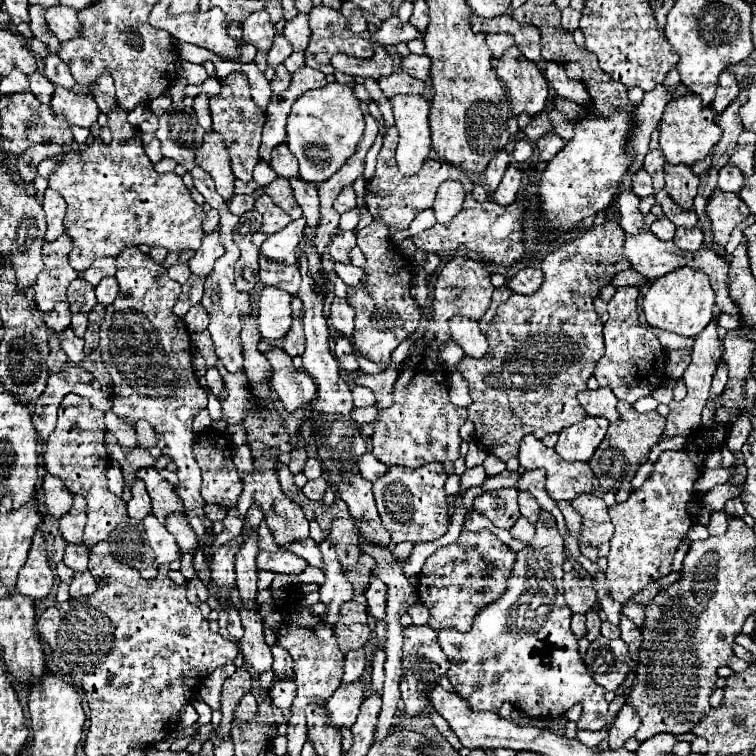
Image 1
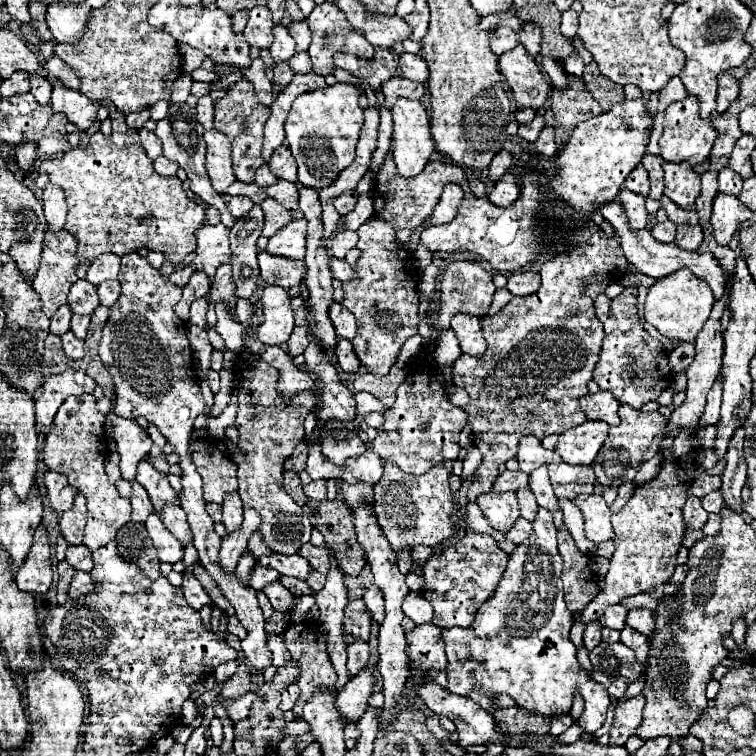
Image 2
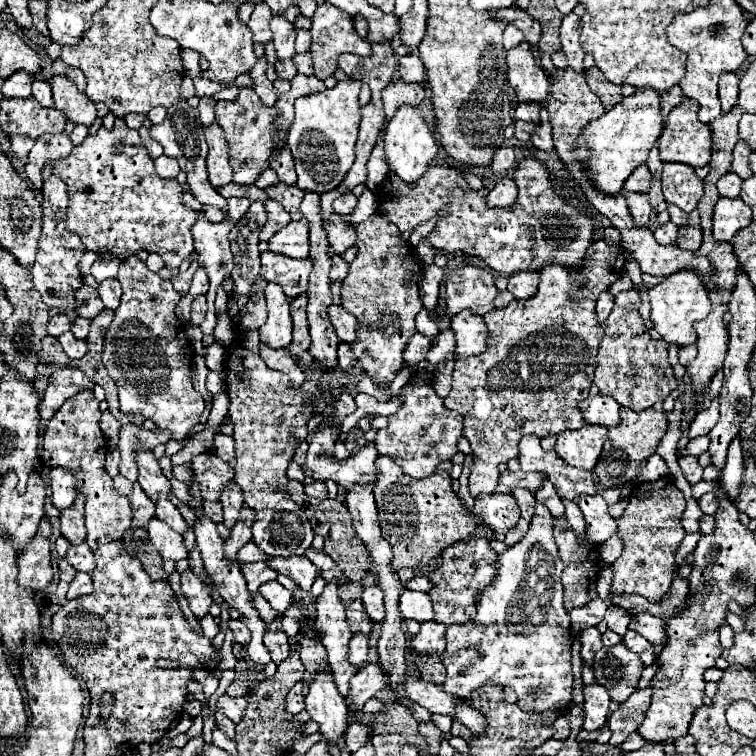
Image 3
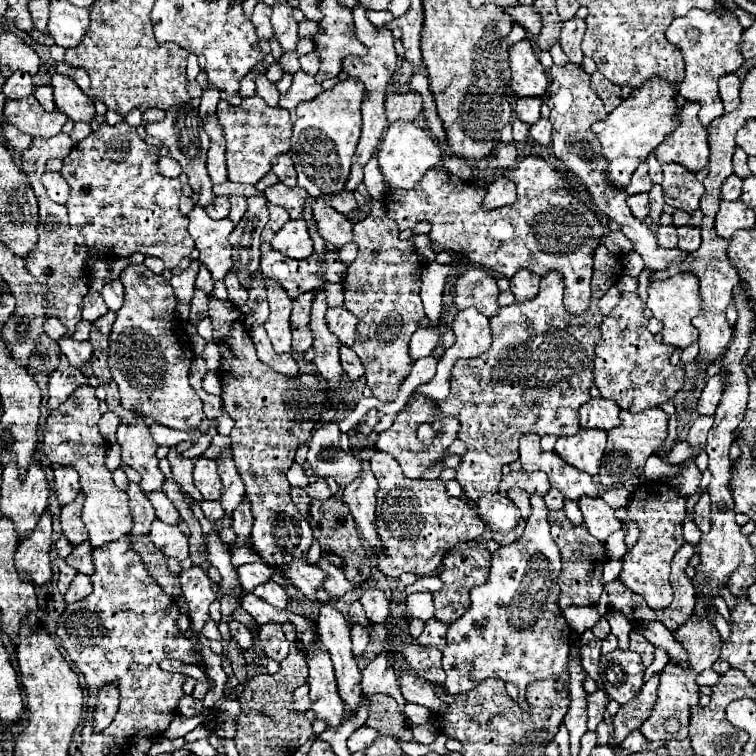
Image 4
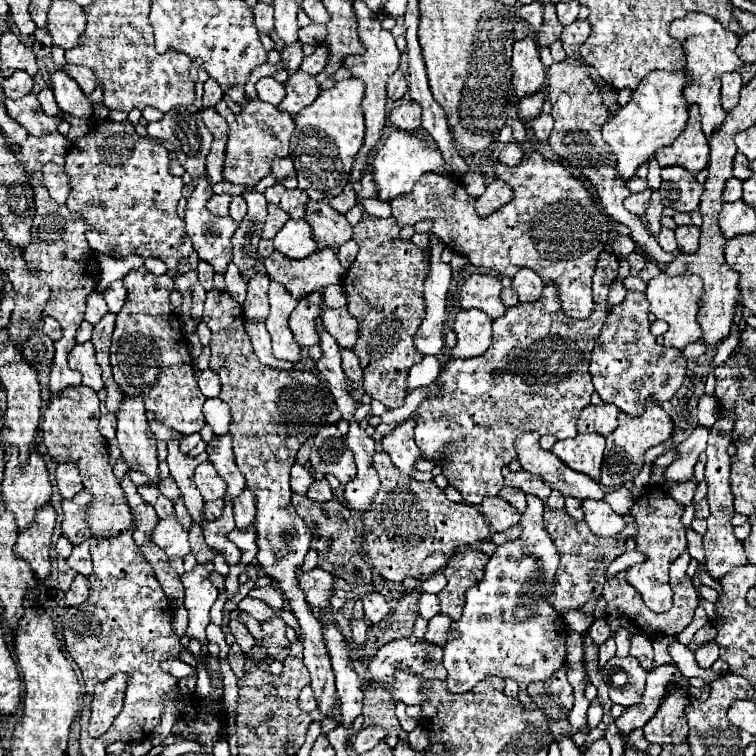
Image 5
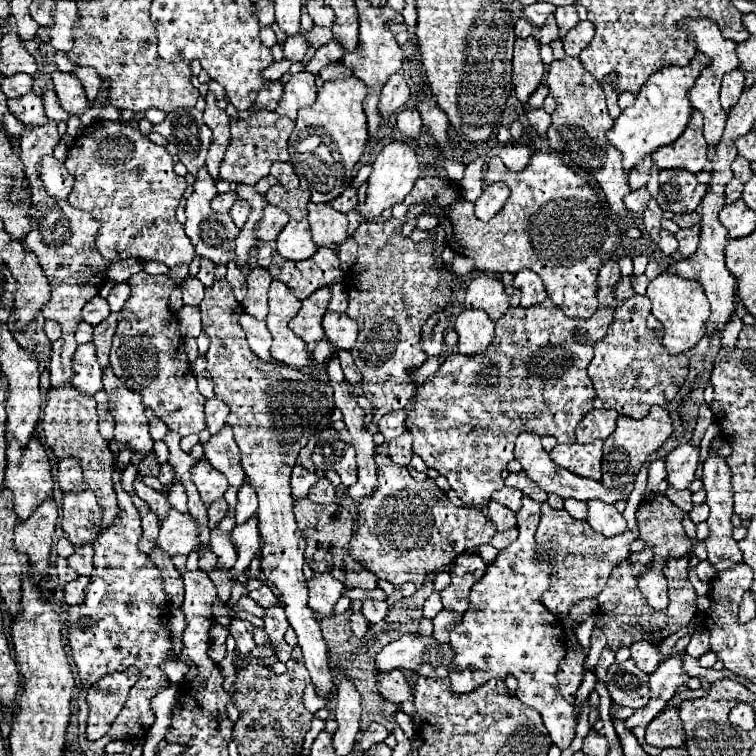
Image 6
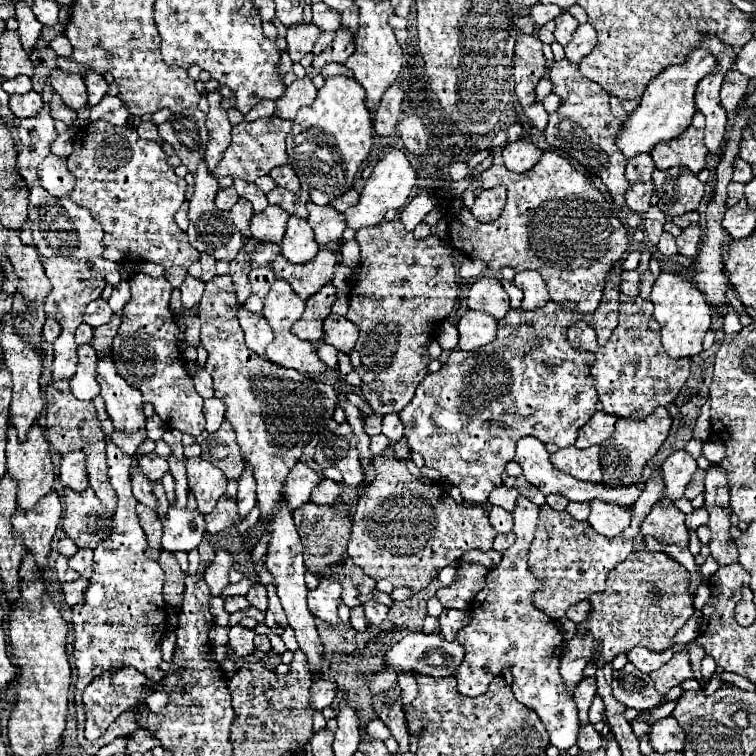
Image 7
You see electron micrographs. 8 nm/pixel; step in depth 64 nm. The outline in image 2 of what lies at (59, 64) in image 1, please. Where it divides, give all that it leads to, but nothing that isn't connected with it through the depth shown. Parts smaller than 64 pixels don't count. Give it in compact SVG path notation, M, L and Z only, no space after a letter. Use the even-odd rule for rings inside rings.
M56 54L52 58L48 58L46 68L48 68L48 74L50 74L52 82L60 82L66 88L74 88L74 90L80 88L80 82L78 82L76 72L72 68L68 68L68 64L64 64Z

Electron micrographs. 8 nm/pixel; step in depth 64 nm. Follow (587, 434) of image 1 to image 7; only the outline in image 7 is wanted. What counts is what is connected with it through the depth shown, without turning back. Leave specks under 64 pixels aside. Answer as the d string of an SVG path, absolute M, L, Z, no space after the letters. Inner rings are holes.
M590 446L590 448L558 448L550 460L556 468L562 472L568 472L576 476L578 480L588 480L588 482L602 482L602 470L600 470L600 446Z

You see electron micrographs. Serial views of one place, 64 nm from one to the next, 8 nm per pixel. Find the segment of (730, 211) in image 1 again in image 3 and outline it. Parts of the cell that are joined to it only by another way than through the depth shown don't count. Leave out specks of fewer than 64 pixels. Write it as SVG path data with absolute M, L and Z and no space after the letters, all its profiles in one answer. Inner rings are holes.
M724 198L714 206L714 238L718 242L730 242L734 234L752 222L752 210L740 198Z

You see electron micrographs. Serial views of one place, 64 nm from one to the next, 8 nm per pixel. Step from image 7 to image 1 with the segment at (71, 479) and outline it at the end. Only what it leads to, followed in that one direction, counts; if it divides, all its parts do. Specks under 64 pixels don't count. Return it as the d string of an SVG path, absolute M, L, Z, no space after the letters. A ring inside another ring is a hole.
M52 474L44 476L42 490L44 490L44 504L46 504L48 516L60 520L72 506L72 494L64 486L64 482Z

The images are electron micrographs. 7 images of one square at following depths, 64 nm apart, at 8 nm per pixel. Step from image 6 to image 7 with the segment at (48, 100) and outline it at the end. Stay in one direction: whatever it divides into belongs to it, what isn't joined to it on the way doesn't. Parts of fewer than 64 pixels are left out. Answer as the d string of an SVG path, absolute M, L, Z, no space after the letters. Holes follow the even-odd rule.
M52 92L52 98L50 98L50 116L54 120L62 120L68 126L72 126L76 122L76 112L72 112L70 108L66 108L64 102L60 100L60 96L56 92Z

